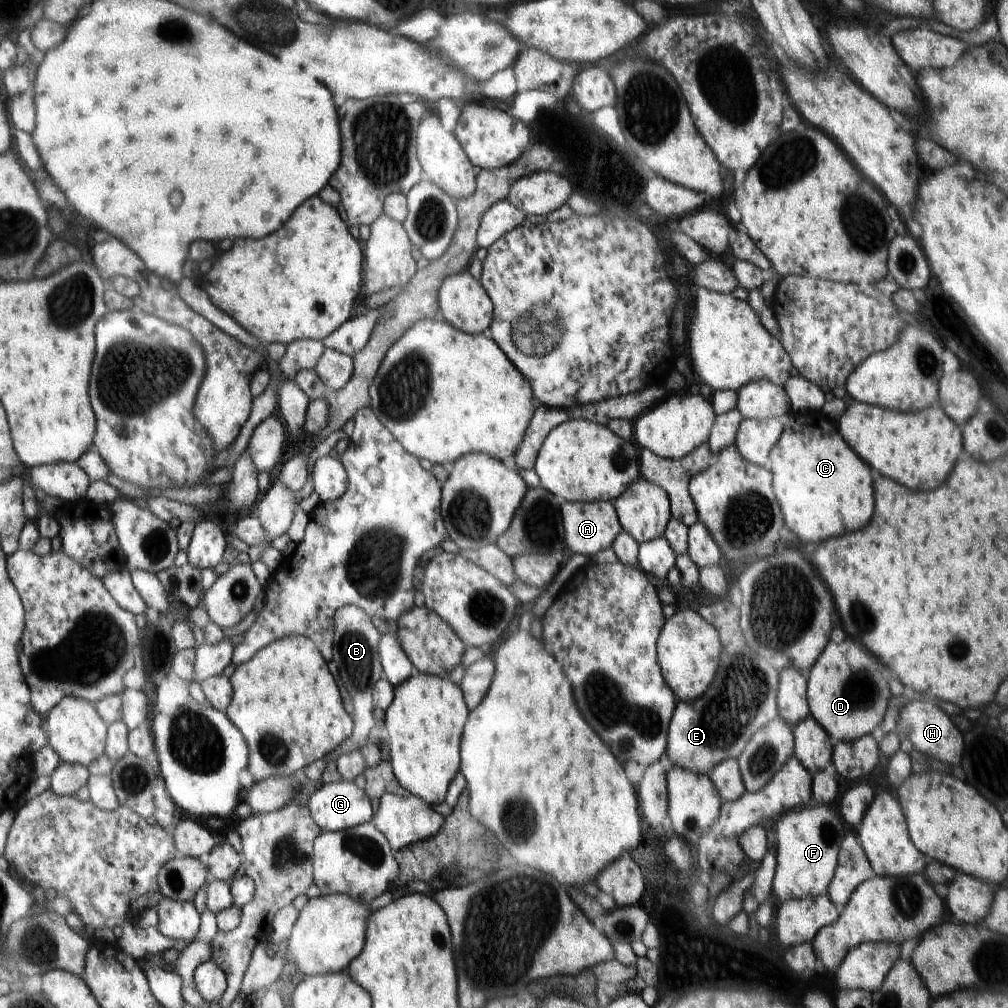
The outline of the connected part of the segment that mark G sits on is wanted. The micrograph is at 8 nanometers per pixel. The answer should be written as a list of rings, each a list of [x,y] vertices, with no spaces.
[[[337,781],[330,784],[322,784],[315,791],[307,806],[314,822],[325,831],[341,831],[350,829],[364,823],[372,822],[374,816],[373,805],[369,799],[369,795],[364,789],[356,787],[354,782]]]

